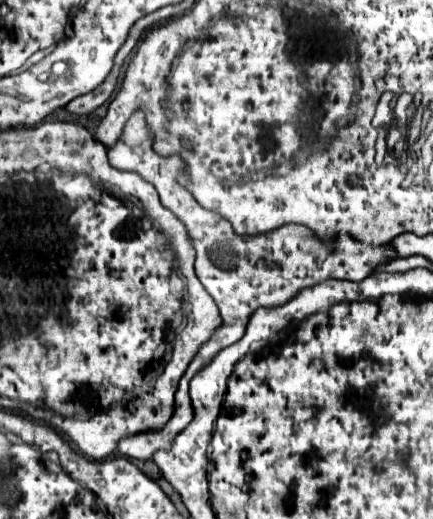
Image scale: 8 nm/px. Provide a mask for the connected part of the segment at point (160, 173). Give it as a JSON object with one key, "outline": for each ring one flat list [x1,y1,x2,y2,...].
{"outline":[[135,112,135,116,131,116,129,122,125,124,121,140,115,144,115,148,109,150,109,162,113,168,135,172,145,182,153,184,155,190,159,192,161,204,165,208,169,208,185,224,191,244,197,254,197,258,195,258,197,278,201,280,205,290,213,296,213,300,221,312,221,318,223,318,221,328,217,328,215,334,199,348,197,356,191,360,187,372,183,374,179,388,175,392,175,410,173,410,171,420,159,430,145,430,145,432,139,432,137,436,129,436,119,442,117,450,123,456,135,458,135,460,151,460,157,450,169,448,173,438,193,420,193,408,191,408,191,400,189,400,189,380,219,350,223,350,225,346,243,338,251,312,255,312,257,308,281,306,281,304,289,302,289,298,293,298,301,288,315,286,325,280,361,282,363,278,367,278,373,272,373,268,377,264,381,264,383,260,391,260,393,252,387,246,365,248,365,244,357,244,357,240,353,240,351,236,339,236,337,244,335,244,337,250,327,252,323,248,321,240,317,240,313,236,313,232,309,232,309,228,297,226,297,224,293,224,293,226,287,224,285,228,277,228,277,230,261,234,261,236,237,236,227,220,223,220,215,212,201,208,193,200,193,196,183,186,179,186,175,182,177,172,181,172,181,168,183,168,183,160,179,156,163,158,153,152,149,128,147,128,147,122,141,112]]}

